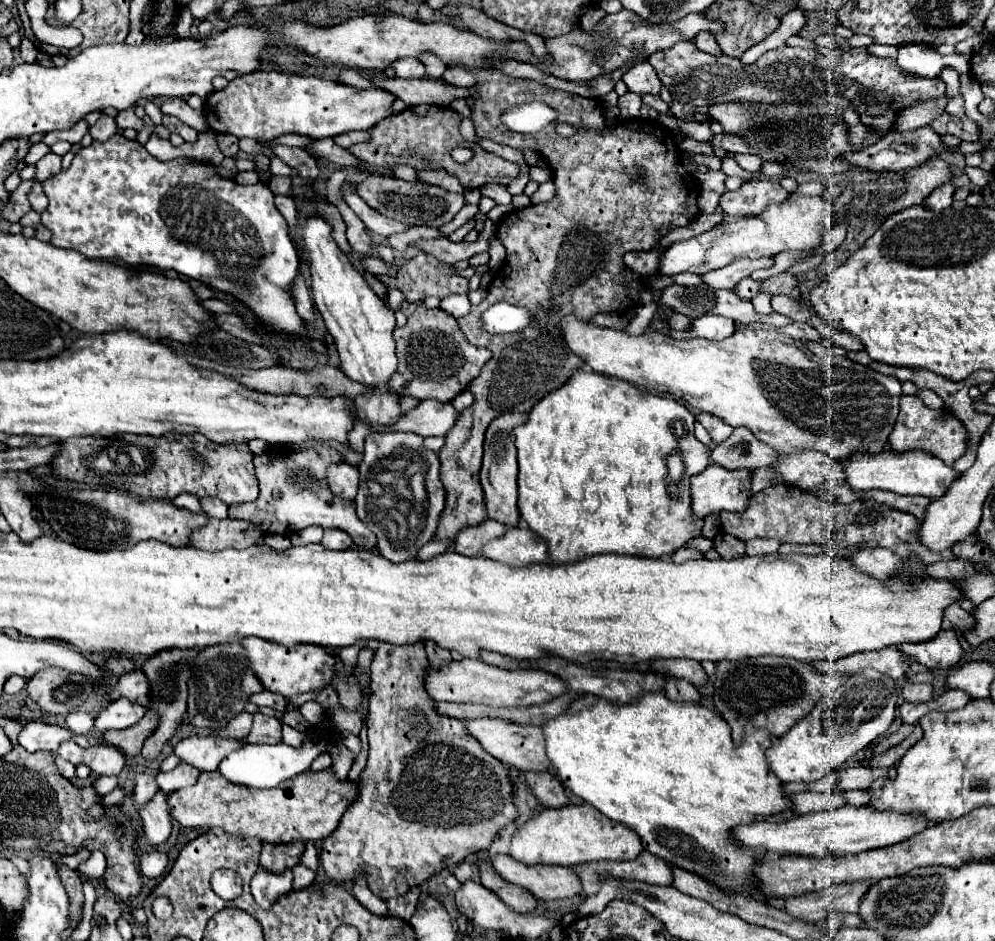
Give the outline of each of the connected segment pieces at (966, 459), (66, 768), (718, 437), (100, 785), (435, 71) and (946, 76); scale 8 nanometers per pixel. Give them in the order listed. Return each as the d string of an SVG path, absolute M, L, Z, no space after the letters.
M969 447L969 449L965 451L965 455L953 465L953 469L959 471L959 473L965 473L965 471L975 463L975 457L977 457L977 447Z
M55 755L55 763L57 763L59 773L61 773L65 779L75 779L75 777L77 777L77 773L75 773L75 765L71 765L71 763L63 761L63 759L59 759L59 755Z
M699 413L699 415L697 415L697 421L709 431L709 435L713 437L715 443L721 443L721 441L727 439L727 437L731 435L731 431L733 431L723 419L719 419L719 417L715 417L715 415L709 415L709 413Z
M101 777L93 787L95 787L95 791L97 791L99 795L107 795L107 793L111 793L117 785L119 785L119 779L117 779L117 777Z
M423 53L423 55L421 55L421 61L425 63L427 75L429 75L429 77L435 77L435 79L439 79L441 73L447 69L447 67L445 67L437 57L433 57L431 53Z
M951 67L943 69L941 73L941 79L947 83L947 95L953 97L953 95L959 95L959 73Z

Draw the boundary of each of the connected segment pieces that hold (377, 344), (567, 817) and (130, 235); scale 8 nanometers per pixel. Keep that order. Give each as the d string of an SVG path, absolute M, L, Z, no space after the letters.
M309 217L301 229L301 243L309 257L311 267L311 293L317 311L321 313L329 335L335 339L339 351L339 369L353 381L363 383L371 393L355 397L357 419L369 425L393 425L405 411L399 405L399 395L389 391L389 379L397 371L395 357L395 315L393 311L369 289L359 271L341 253L331 237L331 225L319 217Z
M565 805L559 809L541 809L535 817L531 817L521 829L515 831L511 841L511 857L525 865L579 865L587 861L631 861L643 851L639 835L621 825L613 823L601 811L583 805Z
M113 135L111 139L107 139L107 143L99 143L93 141L89 147L83 147L75 159L71 161L69 169L57 173L55 177L47 179L41 183L43 191L49 199L47 209L41 213L41 223L53 233L51 235L51 245L61 247L61 249L73 249L79 251L81 255L89 257L89 259L121 259L127 265L135 267L135 265L149 265L149 267L157 267L157 269L173 269L181 275L187 275L191 279L197 279L205 285L209 285L213 291L219 293L227 293L231 297L235 297L237 301L241 301L243 305L247 305L259 319L263 329L273 329L273 331L283 331L287 335L297 335L301 339L307 337L305 329L303 329L303 319L297 315L289 287L291 281L295 279L295 275L299 273L299 259L297 259L297 251L289 239L287 233L287 221L285 217L277 211L275 203L273 203L273 193L267 185L255 183L255 185L239 185L233 179L225 179L221 177L211 163L195 163L189 161L187 157L179 157L179 159L171 159L171 161L159 161L153 155L147 153L147 149L143 145L139 145L137 141L129 141L123 135Z

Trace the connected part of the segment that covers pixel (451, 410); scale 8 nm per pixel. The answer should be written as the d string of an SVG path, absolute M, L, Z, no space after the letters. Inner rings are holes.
M435 399L421 401L419 407L409 411L393 429L397 431L413 431L417 435L445 435L457 421L459 413L451 403L439 403Z

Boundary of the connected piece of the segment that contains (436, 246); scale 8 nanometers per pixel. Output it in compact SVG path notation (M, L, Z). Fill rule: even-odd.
M489 219L485 221L485 229L483 233L477 237L475 243L467 243L467 241L459 241L459 243L453 243L449 241L447 237L441 237L441 239L421 239L417 241L417 247L427 253L427 255L435 255L437 259L441 259L443 263L449 263L449 265L455 265L459 261L465 261L465 259L471 259L475 253L483 253L489 249L487 245L487 239L489 235L495 233L495 223Z

